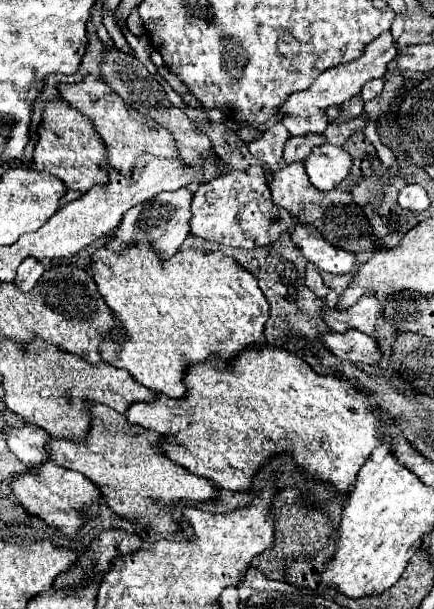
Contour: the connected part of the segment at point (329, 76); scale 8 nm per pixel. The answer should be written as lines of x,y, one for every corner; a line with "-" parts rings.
391,32
381,34
379,38
375,38
363,52
361,58
329,68
325,70
309,90
303,92
295,92
287,98
285,104
281,104
281,108
277,110
277,124
283,124
291,136
303,136
307,132
325,132
327,128
327,114
325,110
329,106
339,106
345,100
349,100
351,96
359,94
361,88
365,86
365,82
373,80
373,78
381,78
387,72
387,64
397,56
397,48
393,42

